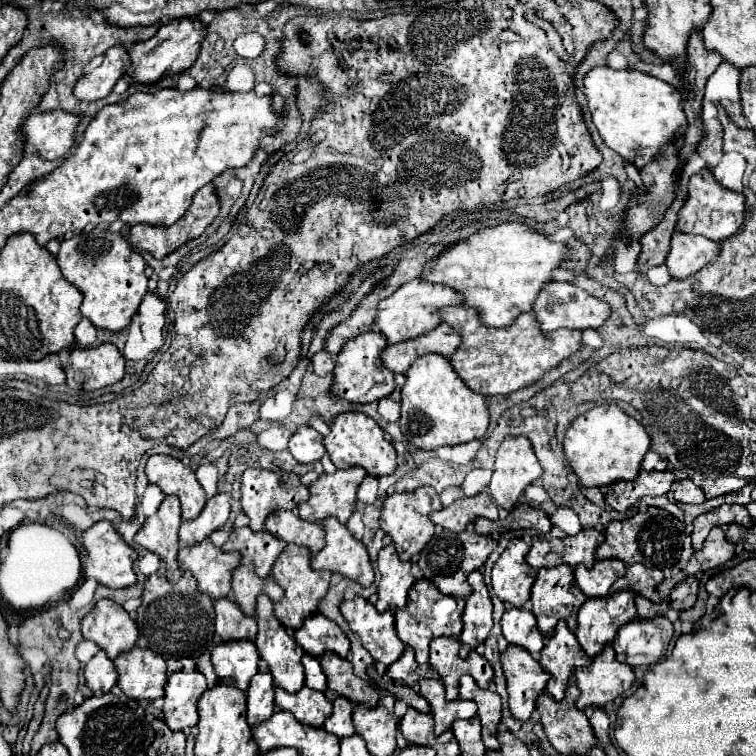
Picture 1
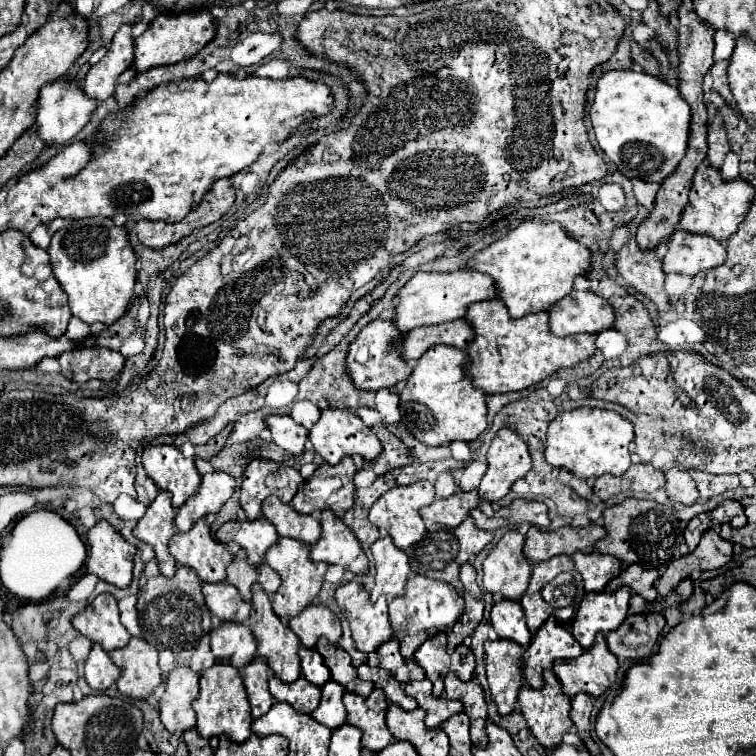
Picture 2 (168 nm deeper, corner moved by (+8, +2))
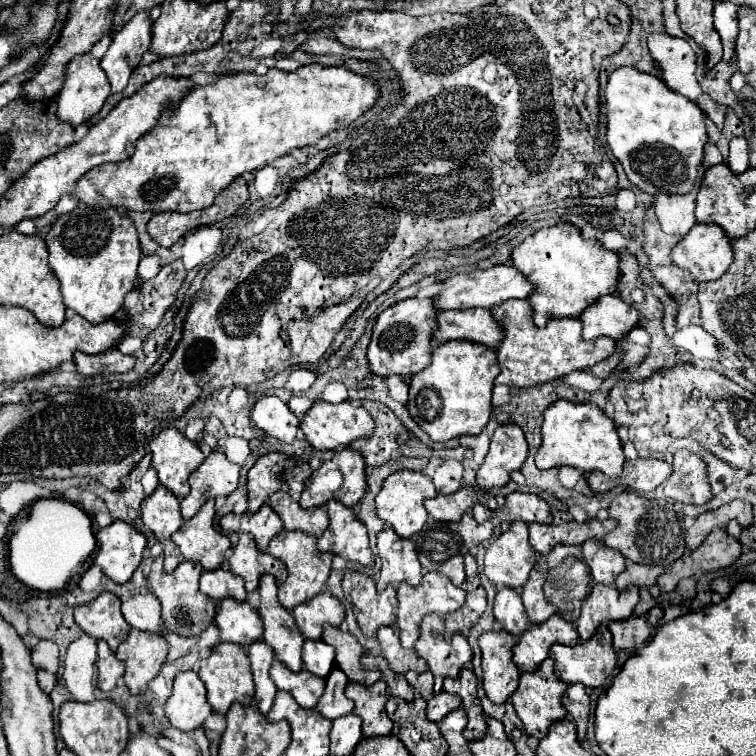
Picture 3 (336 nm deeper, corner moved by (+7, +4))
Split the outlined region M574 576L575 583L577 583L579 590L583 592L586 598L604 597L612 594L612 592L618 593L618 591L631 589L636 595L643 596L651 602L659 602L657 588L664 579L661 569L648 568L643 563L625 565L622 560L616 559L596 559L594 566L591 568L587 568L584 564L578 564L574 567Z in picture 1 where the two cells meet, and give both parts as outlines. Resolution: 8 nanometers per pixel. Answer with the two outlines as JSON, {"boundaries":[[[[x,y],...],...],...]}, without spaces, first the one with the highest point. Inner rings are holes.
{"boundaries":[[[[596,559],[591,568],[584,564],[574,567],[575,583],[586,598],[604,597],[612,594],[612,585],[624,576],[625,571],[626,565],[622,560]]],[[[643,563],[626,565],[624,576],[614,582],[611,592],[618,593],[631,589],[636,595],[643,596],[651,602],[659,602],[657,588],[663,579],[664,574],[661,569],[648,568]]]]}

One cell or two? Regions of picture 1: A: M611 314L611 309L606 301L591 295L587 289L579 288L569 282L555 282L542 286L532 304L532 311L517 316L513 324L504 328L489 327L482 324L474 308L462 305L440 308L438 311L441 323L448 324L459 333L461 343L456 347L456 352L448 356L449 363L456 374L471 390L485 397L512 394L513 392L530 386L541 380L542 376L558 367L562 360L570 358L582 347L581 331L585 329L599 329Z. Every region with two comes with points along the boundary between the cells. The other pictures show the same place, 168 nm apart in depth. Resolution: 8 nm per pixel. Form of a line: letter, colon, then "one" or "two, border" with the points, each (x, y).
A: two, border (532, 311), (534, 319), (544, 331), (553, 331), (557, 328), (580, 331)

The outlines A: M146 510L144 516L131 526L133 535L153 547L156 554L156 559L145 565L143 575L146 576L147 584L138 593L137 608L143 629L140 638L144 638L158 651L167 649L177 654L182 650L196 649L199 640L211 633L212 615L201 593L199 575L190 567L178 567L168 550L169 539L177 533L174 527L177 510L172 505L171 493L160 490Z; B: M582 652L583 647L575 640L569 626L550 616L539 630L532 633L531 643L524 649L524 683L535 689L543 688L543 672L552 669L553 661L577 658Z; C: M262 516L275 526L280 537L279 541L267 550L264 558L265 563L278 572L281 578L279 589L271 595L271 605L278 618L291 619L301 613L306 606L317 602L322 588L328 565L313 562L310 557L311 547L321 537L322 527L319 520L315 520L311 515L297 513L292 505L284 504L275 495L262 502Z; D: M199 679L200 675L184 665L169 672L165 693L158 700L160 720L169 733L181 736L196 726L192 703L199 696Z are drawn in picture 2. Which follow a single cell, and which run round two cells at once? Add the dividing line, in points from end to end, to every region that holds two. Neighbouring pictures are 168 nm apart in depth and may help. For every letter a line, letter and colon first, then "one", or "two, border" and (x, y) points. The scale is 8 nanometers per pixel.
A: two, border (156, 558), (158, 569), (165, 575), (171, 576), (178, 567)
B: one
C: two, border (280, 537), (295, 537), (311, 545)
D: one

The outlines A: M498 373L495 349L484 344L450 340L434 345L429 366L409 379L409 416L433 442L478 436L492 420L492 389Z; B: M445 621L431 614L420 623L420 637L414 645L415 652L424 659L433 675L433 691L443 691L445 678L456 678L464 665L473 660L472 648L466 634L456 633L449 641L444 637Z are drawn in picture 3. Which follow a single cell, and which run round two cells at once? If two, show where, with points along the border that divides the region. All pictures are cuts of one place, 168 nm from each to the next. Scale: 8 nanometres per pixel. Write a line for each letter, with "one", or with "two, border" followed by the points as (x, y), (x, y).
A: one
B: one

